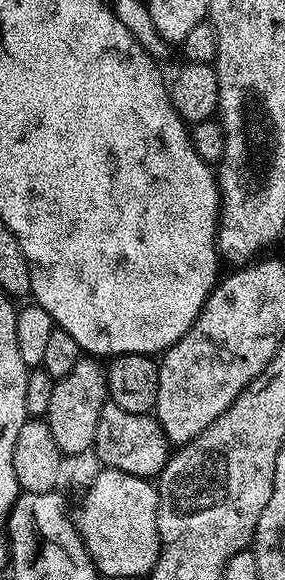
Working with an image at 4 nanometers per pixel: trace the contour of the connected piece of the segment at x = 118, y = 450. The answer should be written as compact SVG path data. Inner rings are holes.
M106 404L98 420L94 454L110 470L121 470L130 476L155 479L164 470L170 457L170 443L164 430L151 413L131 414L117 406Z

